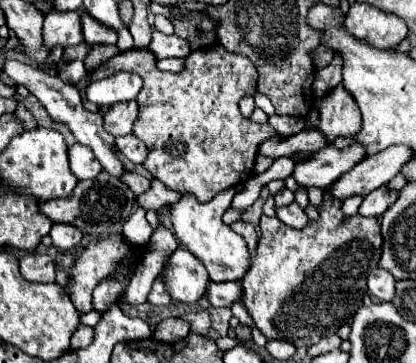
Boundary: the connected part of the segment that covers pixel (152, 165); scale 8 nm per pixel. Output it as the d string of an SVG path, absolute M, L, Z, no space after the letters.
M222 45L194 51L182 73L162 73L156 67L156 55L148 49L122 51L94 69L92 80L117 71L136 73L144 79L134 135L150 149L144 167L172 191L194 193L206 203L222 189L230 189L254 173L258 147L266 139L282 139L270 125L252 123L240 113L238 101L246 93L254 93L252 81L258 75L248 57L230 53Z

